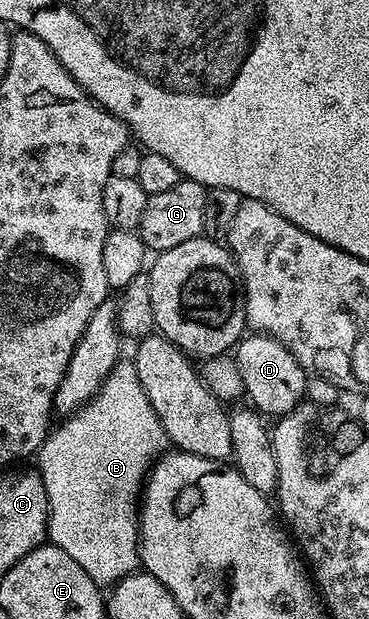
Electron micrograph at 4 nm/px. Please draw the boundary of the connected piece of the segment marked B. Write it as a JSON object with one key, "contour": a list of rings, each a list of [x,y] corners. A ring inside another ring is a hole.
{"contour":[[[131,362],[116,364],[96,395],[62,422],[64,424],[48,435],[37,453],[37,471],[43,478],[47,495],[47,535],[50,543],[65,550],[65,554],[69,554],[69,558],[73,558],[95,584],[114,586],[140,567],[141,493],[145,477],[168,447],[167,434]]]}

